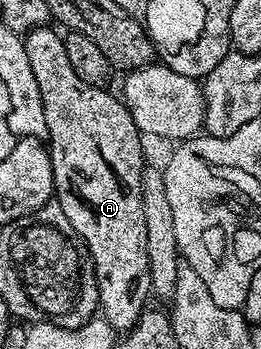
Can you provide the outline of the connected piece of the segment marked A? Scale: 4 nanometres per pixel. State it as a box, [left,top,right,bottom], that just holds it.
[24,25,152,333]

